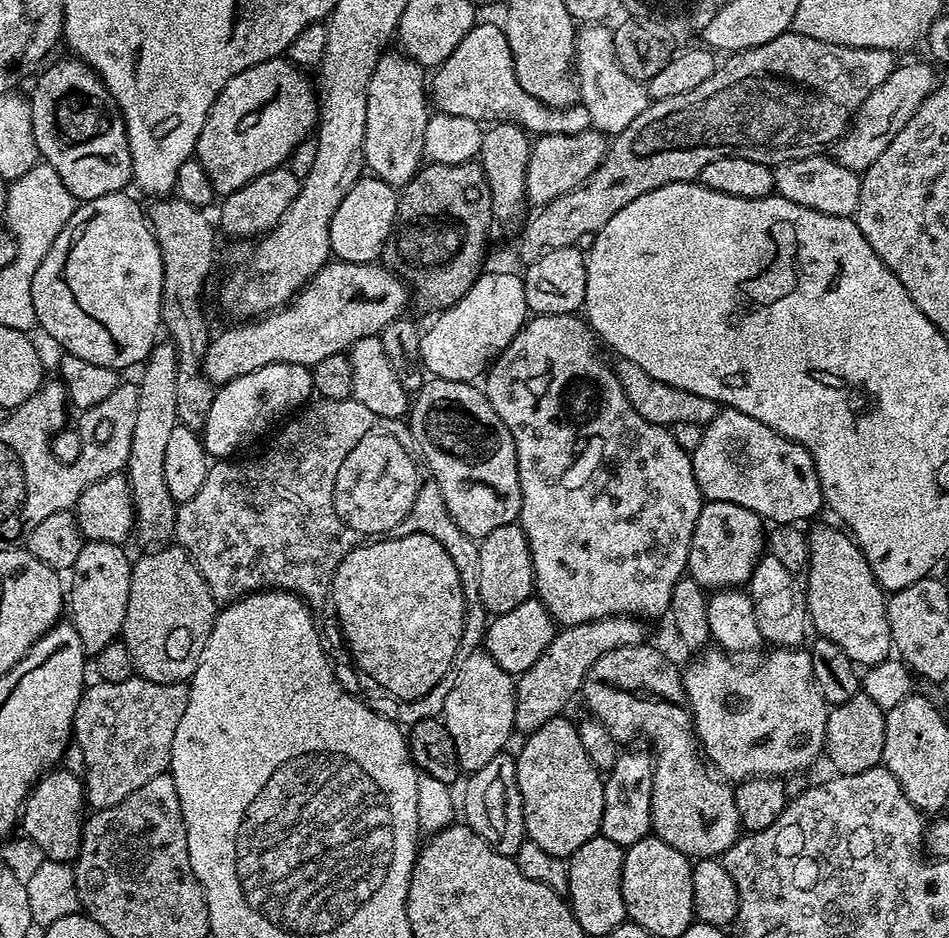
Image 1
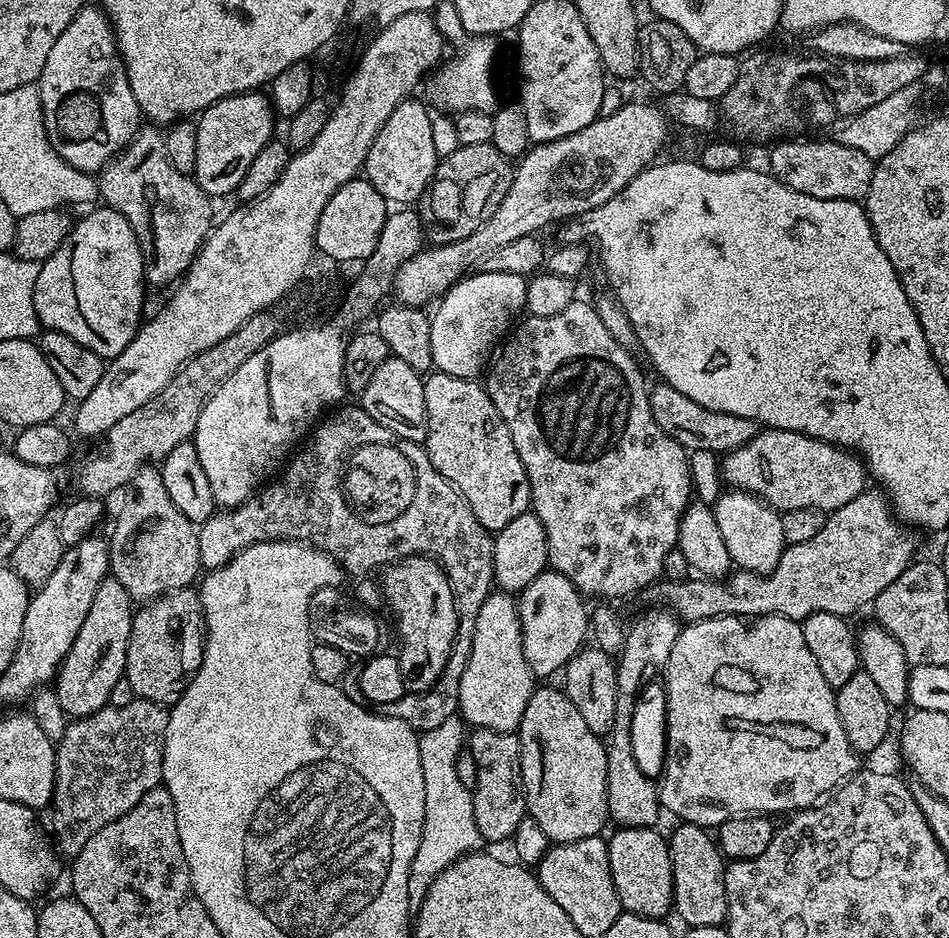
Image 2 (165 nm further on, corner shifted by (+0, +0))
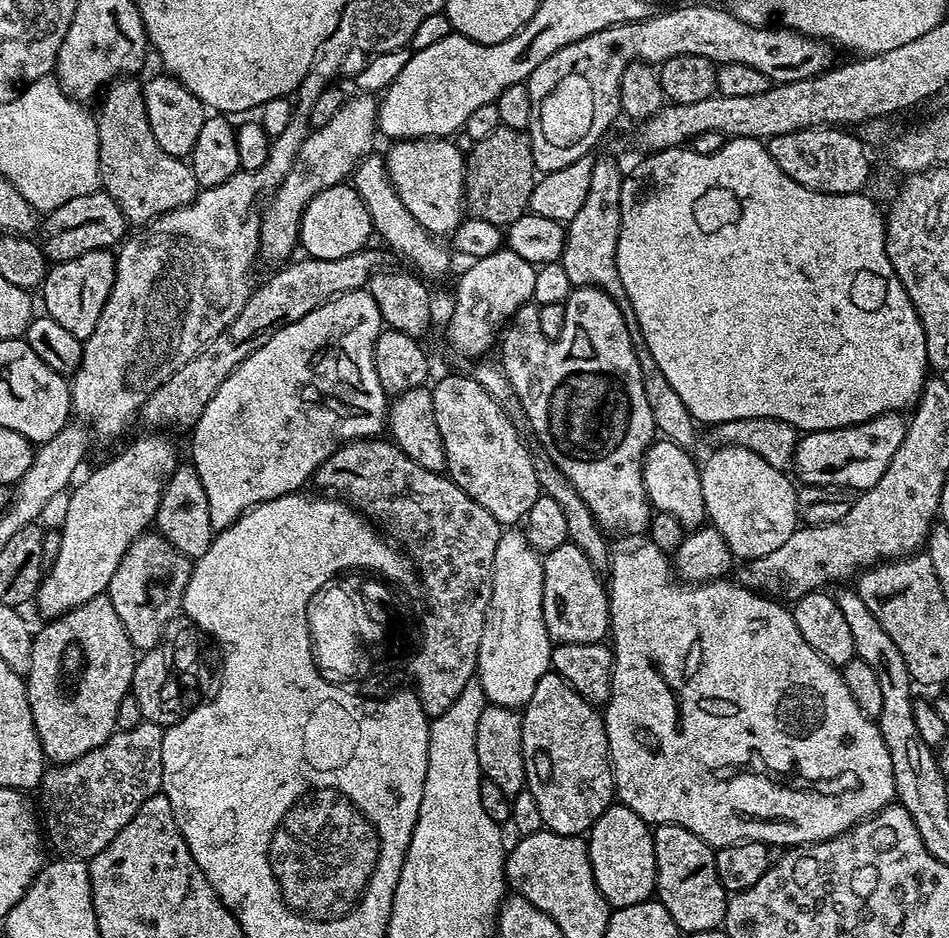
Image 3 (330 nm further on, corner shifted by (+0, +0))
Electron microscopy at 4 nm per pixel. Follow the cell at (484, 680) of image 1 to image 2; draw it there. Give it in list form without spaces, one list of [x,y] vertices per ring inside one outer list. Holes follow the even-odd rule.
[[[493,590],[486,602],[482,602],[482,610],[478,610],[478,622],[474,622],[470,658],[466,662],[466,670],[462,670],[462,686],[458,686],[459,715],[473,729],[516,732],[522,722],[522,714],[526,714],[526,702],[530,702],[533,691],[534,677],[522,650],[517,597]]]

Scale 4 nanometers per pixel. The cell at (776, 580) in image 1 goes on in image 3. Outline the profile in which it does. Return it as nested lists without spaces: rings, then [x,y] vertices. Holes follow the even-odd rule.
[[[717,447],[715,451],[700,469],[702,498],[711,527],[726,538],[733,557],[755,558],[778,550],[798,527],[797,485],[792,485],[781,469],[770,466],[766,458],[758,458],[754,450]]]

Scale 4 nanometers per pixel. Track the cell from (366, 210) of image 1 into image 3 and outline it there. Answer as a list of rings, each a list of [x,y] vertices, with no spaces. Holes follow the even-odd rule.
[[[351,183],[335,184],[322,194],[318,194],[306,206],[300,223],[301,249],[305,248],[307,255],[314,260],[333,260],[346,258],[346,254],[354,254],[362,250],[374,236],[370,210],[366,210],[364,199],[357,194]]]

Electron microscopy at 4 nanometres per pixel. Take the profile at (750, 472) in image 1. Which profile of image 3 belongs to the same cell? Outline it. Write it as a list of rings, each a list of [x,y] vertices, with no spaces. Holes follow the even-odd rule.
[[[884,412],[864,424],[803,433],[797,439],[794,457],[794,469],[800,475],[799,483],[865,492],[878,482],[878,478],[882,478],[882,474],[886,474],[890,458],[894,458],[898,446],[902,446],[902,438],[908,429],[905,417],[902,417],[900,412]]]

